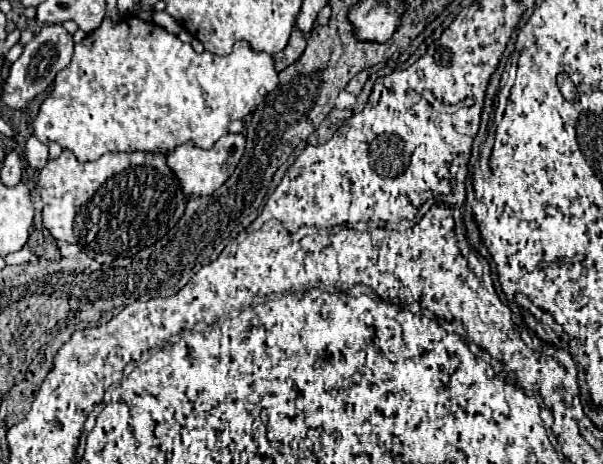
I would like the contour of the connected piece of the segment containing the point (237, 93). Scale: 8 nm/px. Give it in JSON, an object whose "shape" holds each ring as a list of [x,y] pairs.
{"shape":[[[127,16],[123,18],[119,24],[113,24],[111,20],[103,20],[103,24],[85,36],[85,40],[81,44],[75,44],[75,54],[71,58],[71,64],[61,70],[57,76],[55,76],[55,82],[53,82],[53,90],[51,94],[45,98],[45,102],[41,104],[39,108],[39,114],[37,118],[33,120],[33,134],[43,142],[43,144],[51,144],[51,142],[59,142],[65,150],[71,150],[81,162],[87,162],[87,160],[97,160],[101,158],[103,154],[107,152],[137,152],[137,150],[143,150],[143,152],[155,152],[155,150],[161,150],[161,152],[173,152],[175,146],[179,144],[185,144],[189,140],[193,140],[197,146],[201,148],[211,148],[221,136],[227,134],[227,128],[233,120],[243,120],[247,114],[251,114],[261,102],[263,98],[279,84],[279,78],[277,78],[277,70],[273,66],[273,58],[271,54],[265,54],[265,52],[255,52],[249,48],[247,42],[239,40],[235,46],[233,46],[233,52],[229,56],[215,56],[211,52],[203,52],[203,54],[197,54],[191,44],[183,44],[177,36],[165,32],[163,28],[159,28],[157,24],[153,22],[143,22],[139,20],[137,16]]]}

